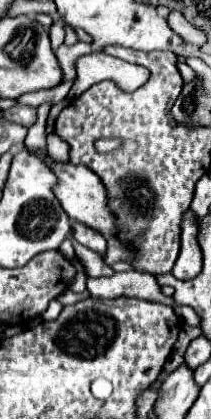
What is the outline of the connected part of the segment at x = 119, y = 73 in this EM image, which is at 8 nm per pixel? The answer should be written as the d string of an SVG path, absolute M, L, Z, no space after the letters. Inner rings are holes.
M87 54L81 56L77 62L77 80L75 86L69 92L69 98L81 96L85 90L89 90L93 84L111 80L115 82L123 92L133 92L141 88L149 80L149 70L139 64L129 64L125 60L113 58L109 54Z

